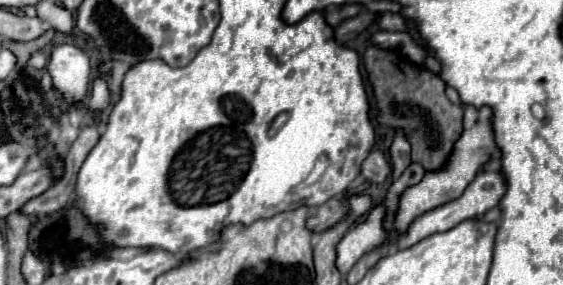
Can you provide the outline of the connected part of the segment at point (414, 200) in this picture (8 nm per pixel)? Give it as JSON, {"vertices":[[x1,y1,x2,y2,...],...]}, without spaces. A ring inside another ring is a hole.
{"vertices":[[466,107,466,115,464,115,464,133,462,137,456,141,454,145,454,153,448,161,448,165,442,169,442,171,434,171,434,173,426,173,424,179,414,185,414,187,408,187,402,197,400,197,400,209,398,209,398,215,396,215,396,231,406,231,408,225,422,213,434,209,434,207,440,207,448,201,454,201,458,199,464,189,468,187,468,183,476,177,478,169,482,169,482,165,494,157,498,159,500,157,500,151,494,143,494,135,492,135,492,127,490,127,490,117,492,117,492,111,488,107,482,107,480,111,476,111,474,107]]}

